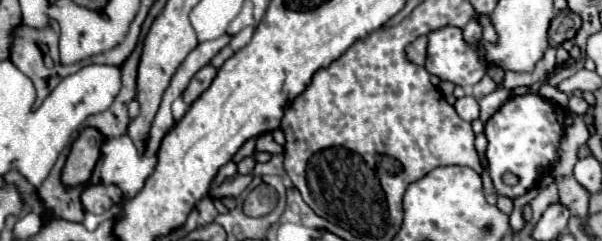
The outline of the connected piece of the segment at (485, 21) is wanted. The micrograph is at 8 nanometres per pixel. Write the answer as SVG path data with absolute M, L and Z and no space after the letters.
M481 16L478 17L478 23L482 25L482 39L486 42L496 43L496 41L498 41L498 36L496 35L496 31L490 19L488 17Z

